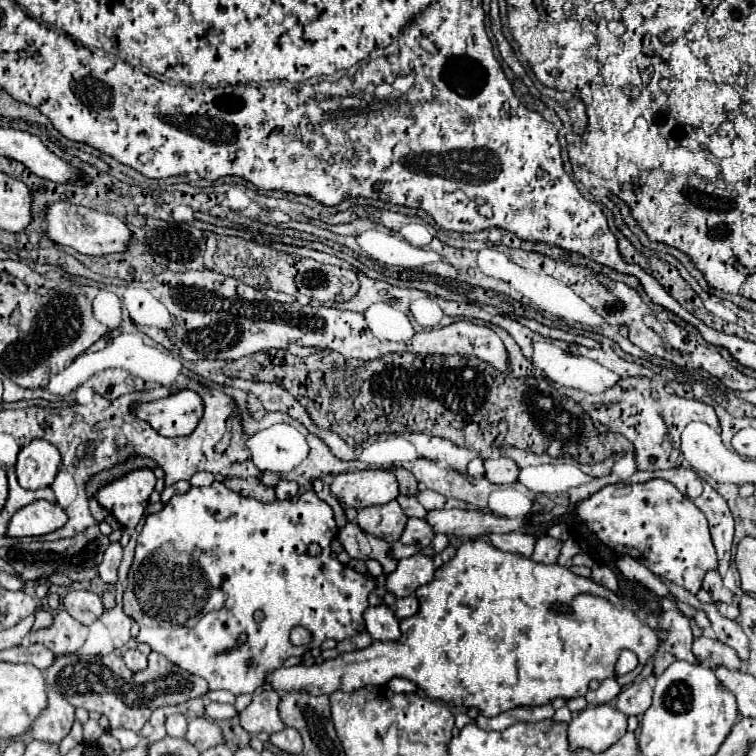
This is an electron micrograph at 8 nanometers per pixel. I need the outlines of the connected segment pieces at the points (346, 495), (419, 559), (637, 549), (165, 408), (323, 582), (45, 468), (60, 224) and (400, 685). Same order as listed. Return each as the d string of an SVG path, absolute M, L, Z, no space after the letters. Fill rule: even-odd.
M361 470L337 474L331 494L345 506L367 508L395 500L399 488L393 470Z
M413 554L411 558L403 558L397 562L397 568L387 574L385 588L395 596L411 596L419 586L427 584L433 580L433 560L423 556L423 554Z
M657 478L643 484L611 484L575 504L577 518L609 548L631 556L655 576L673 582L691 594L701 590L703 576L717 568L707 518L673 484Z
M179 390L163 400L137 404L135 414L163 436L189 436L203 416L203 400L193 390Z
M213 482L207 488L191 486L189 492L173 496L161 512L149 514L137 538L135 560L123 594L125 614L141 626L137 642L147 642L175 666L205 678L211 690L229 690L237 696L255 692L289 656L301 656L305 652L303 646L297 648L291 644L291 628L305 626L311 630L313 642L307 646L309 650L321 646L327 638L341 642L365 630L363 612L369 606L367 596L373 592L375 580L331 556L329 544L335 536L337 524L333 510L313 490L295 500L263 504L231 492L223 482ZM311 542L323 548L319 556L307 554ZM255 610L263 610L263 622L255 622ZM241 632L247 634L247 642L237 648Z
M33 440L23 446L15 464L17 480L25 490L39 490L51 486L61 466L59 450L47 440Z
M55 202L47 206L45 212L45 234L51 242L69 246L81 254L89 256L105 256L111 252L123 252L127 250L127 242L131 238L131 232L125 222L121 222L117 216L111 214L101 214L91 208L83 208L71 202Z
M391 678L389 680L389 690L393 690L393 692L415 692L417 686L407 678Z

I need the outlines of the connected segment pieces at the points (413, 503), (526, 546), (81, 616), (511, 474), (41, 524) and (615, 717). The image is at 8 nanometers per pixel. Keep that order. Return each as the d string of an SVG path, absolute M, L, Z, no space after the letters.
M399 496L397 502L409 518L425 518L427 516L427 510L419 504L419 500L415 496Z
M509 532L509 534L489 534L489 540L495 548L511 554L521 554L521 556L531 556L535 538L523 532Z
M69 590L63 600L65 610L85 626L91 626L103 614L103 602L95 592L87 590Z
M499 456L499 458L491 458L485 460L485 478L493 484L513 484L517 482L519 476L519 468L511 458Z
M37 500L13 514L7 526L7 536L43 536L63 528L67 514L61 506L47 500Z
M609 704L589 706L569 724L569 748L573 752L605 752L627 730L627 716Z

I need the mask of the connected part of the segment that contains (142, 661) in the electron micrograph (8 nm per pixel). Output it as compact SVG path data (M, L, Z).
M137 648L127 650L127 652L123 654L123 662L127 664L127 668L129 668L131 672L141 672L141 670L147 668L147 656L141 654Z

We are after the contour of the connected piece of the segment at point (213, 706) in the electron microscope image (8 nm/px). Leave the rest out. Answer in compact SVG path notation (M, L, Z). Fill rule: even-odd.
M207 702L207 716L213 720L229 720L237 716L239 712L235 710L233 704L217 704L217 702Z

